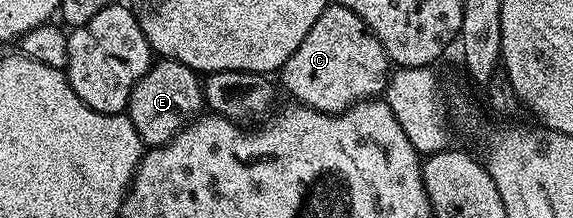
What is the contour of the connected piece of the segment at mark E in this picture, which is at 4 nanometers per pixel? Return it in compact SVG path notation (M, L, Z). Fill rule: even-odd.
M158 58L151 63L144 78L136 82L130 101L126 103L125 115L130 117L132 126L136 126L136 134L140 134L143 145L158 148L161 144L167 144L203 112L202 80L199 73L175 60Z

